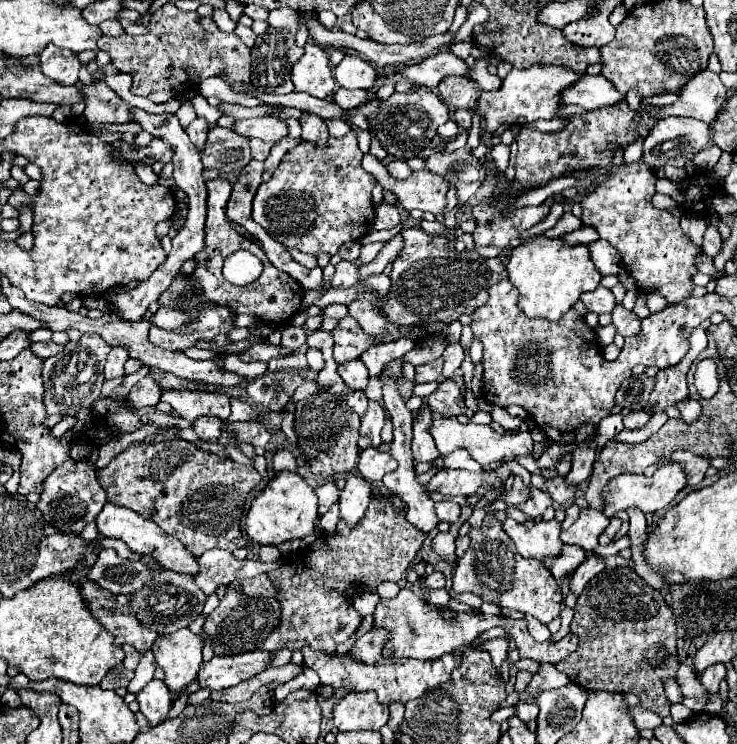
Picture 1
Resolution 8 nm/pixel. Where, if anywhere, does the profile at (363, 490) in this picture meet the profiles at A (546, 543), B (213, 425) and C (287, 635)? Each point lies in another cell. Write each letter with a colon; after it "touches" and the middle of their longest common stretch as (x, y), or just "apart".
A: apart
B: apart
C: touches (359, 521)

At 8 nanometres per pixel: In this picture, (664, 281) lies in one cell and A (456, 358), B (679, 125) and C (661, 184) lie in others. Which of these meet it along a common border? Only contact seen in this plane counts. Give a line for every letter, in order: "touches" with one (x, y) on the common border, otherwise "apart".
A: apart
B: touches (646, 164)
C: touches (654, 186)

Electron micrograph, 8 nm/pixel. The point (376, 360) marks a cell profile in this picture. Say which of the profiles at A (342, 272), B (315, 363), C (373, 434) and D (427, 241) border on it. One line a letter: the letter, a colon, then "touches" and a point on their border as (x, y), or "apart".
A: apart
B: apart
C: apart
D: touches (409, 338)

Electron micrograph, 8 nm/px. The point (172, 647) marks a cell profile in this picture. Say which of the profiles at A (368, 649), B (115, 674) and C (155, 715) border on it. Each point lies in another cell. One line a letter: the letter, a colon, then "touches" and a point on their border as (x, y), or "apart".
A: apart
B: apart
C: touches (167, 688)

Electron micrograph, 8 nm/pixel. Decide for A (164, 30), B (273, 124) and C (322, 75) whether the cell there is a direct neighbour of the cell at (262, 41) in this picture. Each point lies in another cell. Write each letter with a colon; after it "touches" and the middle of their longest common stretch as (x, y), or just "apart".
A: touches (250, 65)
B: apart
C: touches (292, 66)

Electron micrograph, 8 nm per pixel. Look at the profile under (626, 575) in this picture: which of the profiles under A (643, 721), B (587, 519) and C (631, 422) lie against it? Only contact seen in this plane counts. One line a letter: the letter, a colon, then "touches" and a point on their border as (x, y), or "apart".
A: touches (651, 710)
B: apart
C: apart

